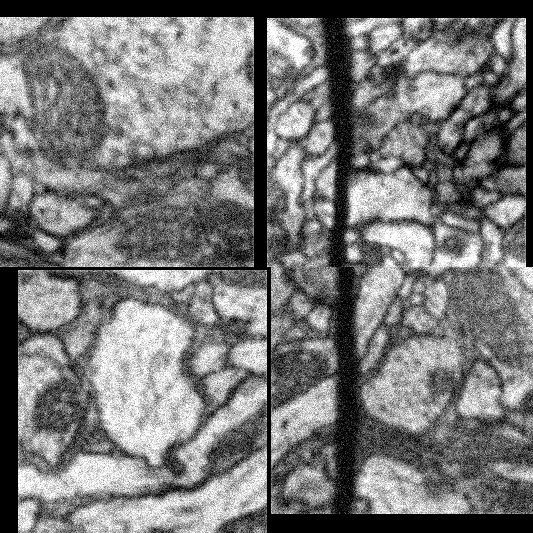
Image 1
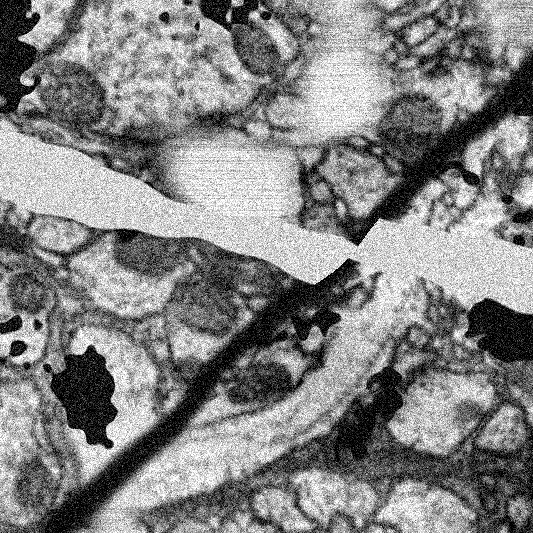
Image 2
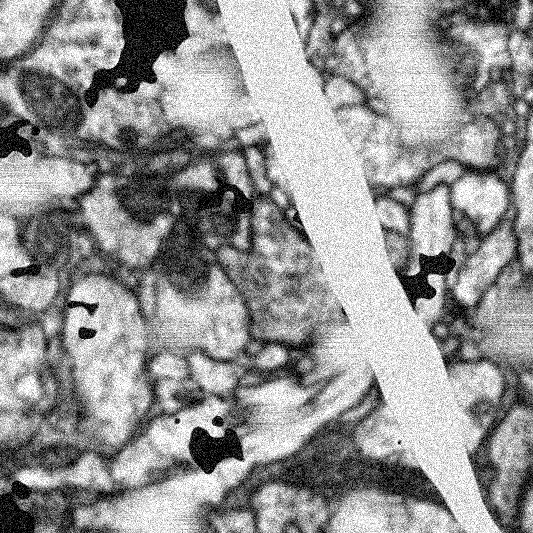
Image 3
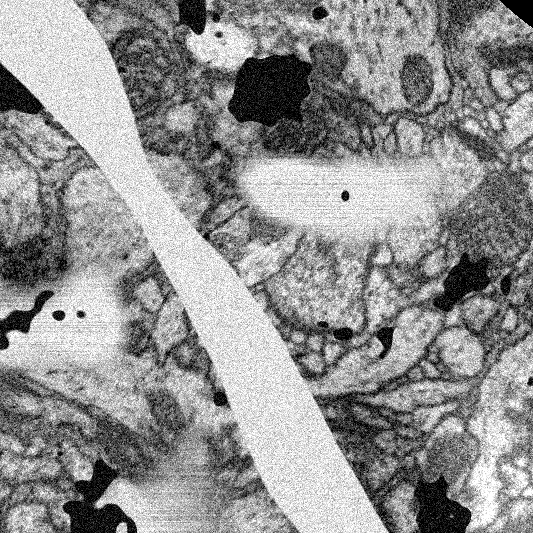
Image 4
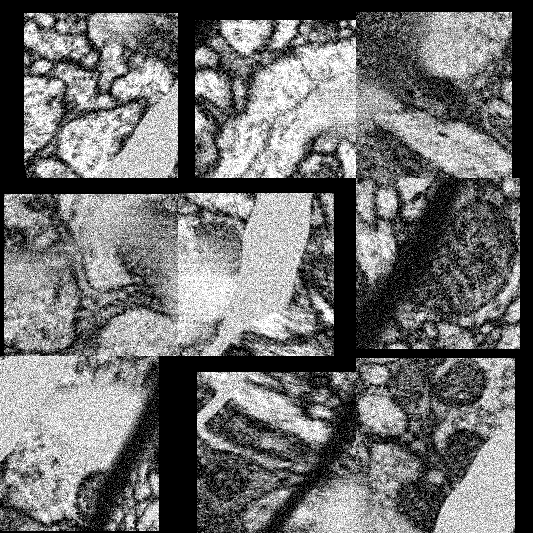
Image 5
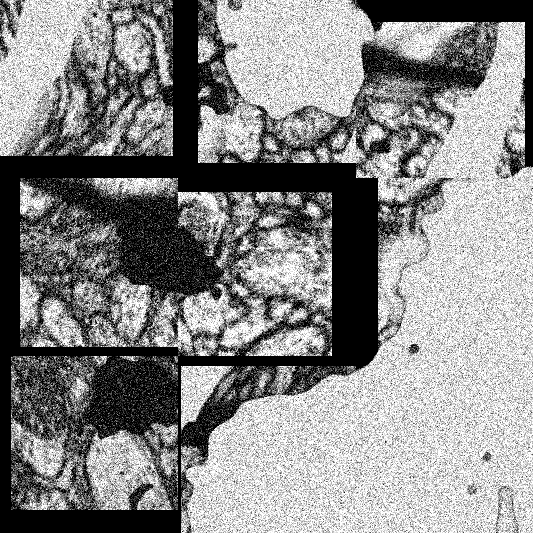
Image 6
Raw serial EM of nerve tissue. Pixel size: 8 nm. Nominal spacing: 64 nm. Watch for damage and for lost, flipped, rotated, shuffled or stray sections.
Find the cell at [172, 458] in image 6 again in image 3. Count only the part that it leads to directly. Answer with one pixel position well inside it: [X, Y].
[148, 292]

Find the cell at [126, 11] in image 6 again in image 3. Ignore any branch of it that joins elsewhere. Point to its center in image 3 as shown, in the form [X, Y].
[448, 173]

